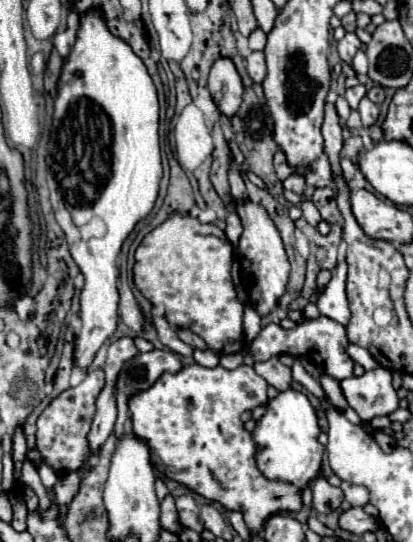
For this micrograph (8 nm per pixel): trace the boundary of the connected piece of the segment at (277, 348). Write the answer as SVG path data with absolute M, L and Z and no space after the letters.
M319 315L317 319L303 321L301 325L297 325L291 331L285 331L283 327L279 327L279 324L275 323L265 325L259 331L259 335L253 339L251 353L253 353L255 361L269 359L269 355L281 355L281 353L305 357L305 359L313 361L323 373L341 381L341 379L353 377L353 367L355 367L353 359L347 355L347 347L349 347L349 341L347 341L347 335L345 335L345 327L341 323L325 317L325 315Z

